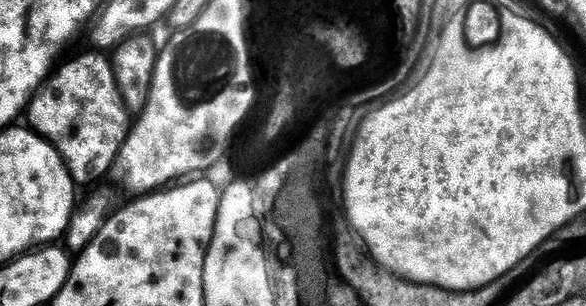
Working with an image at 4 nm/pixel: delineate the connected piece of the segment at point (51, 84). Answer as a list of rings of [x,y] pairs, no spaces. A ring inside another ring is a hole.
[[[88,51],[84,56],[73,57],[60,72],[52,71],[35,91],[25,109],[25,120],[31,131],[46,138],[59,151],[69,174],[76,182],[89,179],[95,168],[99,172],[106,168],[108,171],[123,149],[129,131],[129,113],[119,92],[114,63],[110,59],[107,61],[107,56],[98,51]]]

